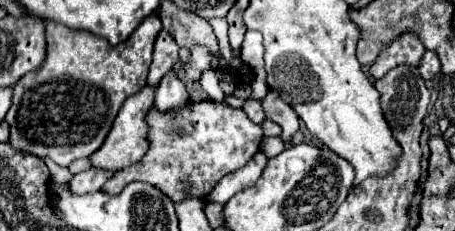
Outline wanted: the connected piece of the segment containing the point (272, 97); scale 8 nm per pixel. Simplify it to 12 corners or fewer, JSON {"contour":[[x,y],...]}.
{"contour":[[274,90],[262,100],[266,118],[280,124],[282,142],[298,132],[298,114]]}

